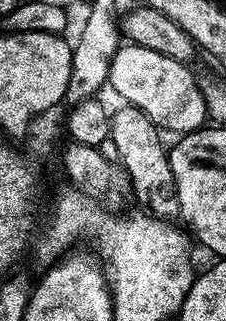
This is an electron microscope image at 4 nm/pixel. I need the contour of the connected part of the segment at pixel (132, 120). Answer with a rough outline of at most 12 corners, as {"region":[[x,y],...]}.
{"region":[[129,104],[109,141],[137,207],[175,221],[179,196],[161,131]]}

